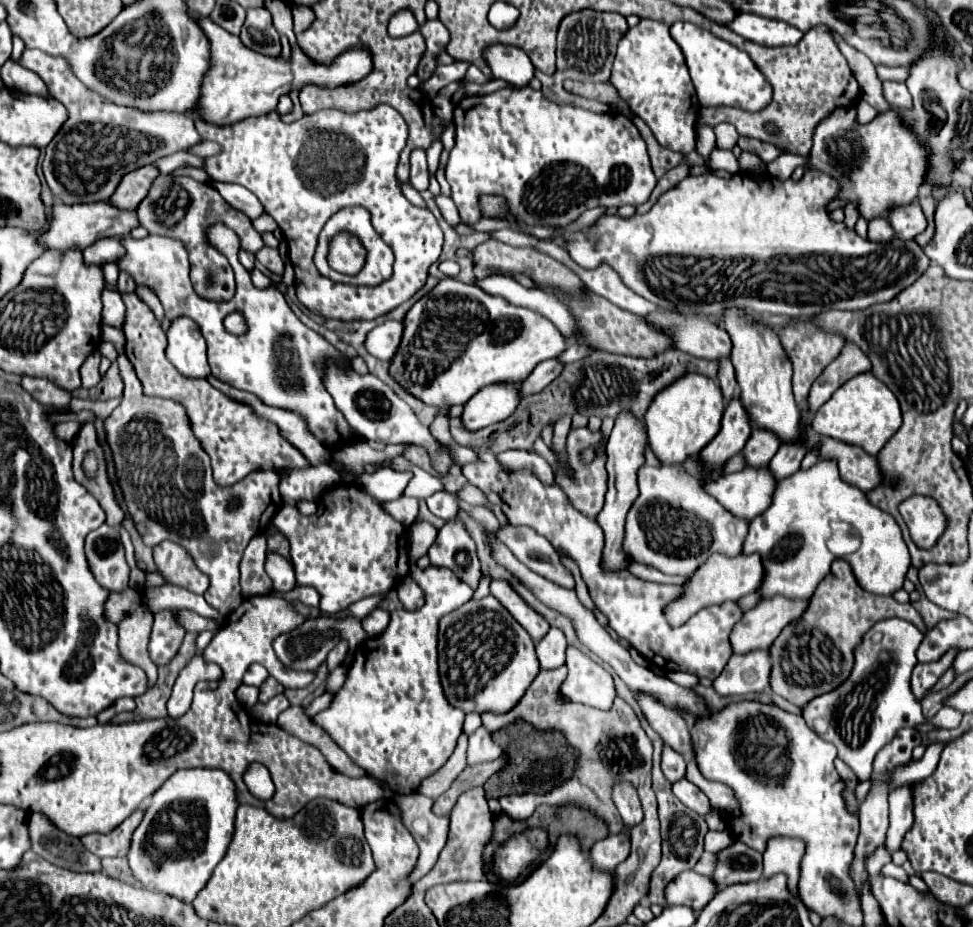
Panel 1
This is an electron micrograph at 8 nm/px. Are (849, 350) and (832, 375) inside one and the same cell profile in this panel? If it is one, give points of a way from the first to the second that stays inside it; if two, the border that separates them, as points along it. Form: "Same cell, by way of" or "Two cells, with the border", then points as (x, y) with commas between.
Same cell, by way of (843, 365)

